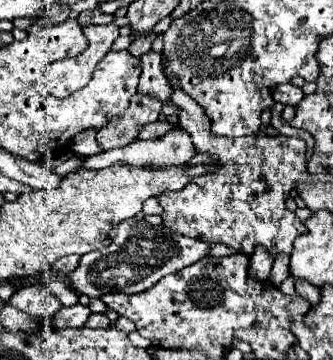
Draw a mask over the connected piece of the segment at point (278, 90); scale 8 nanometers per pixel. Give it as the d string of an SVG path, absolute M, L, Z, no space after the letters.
M282 83L282 85L278 85L278 87L272 89L272 99L276 103L282 103L282 105L292 105L294 107L294 105L300 103L302 97L304 97L302 89L294 87L292 83Z

